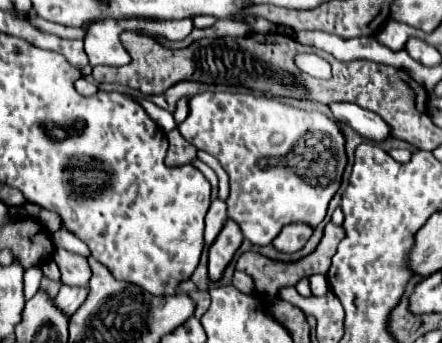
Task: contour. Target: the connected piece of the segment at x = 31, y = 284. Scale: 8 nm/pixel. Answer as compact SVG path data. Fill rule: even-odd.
M31 267L24 272L24 296L26 298L32 298L39 289L40 281L43 276L41 268Z

